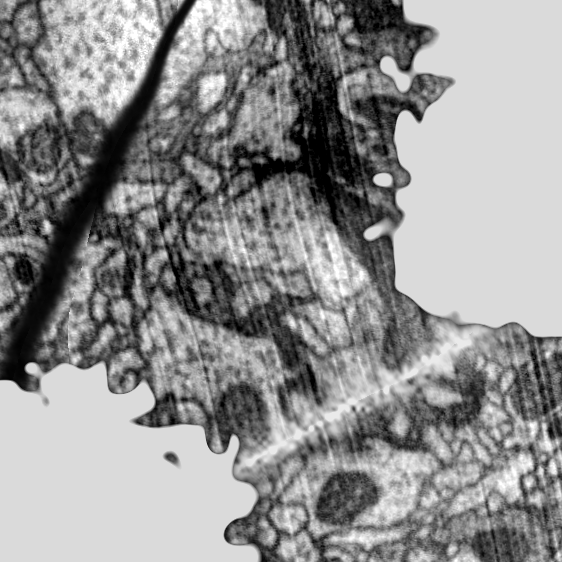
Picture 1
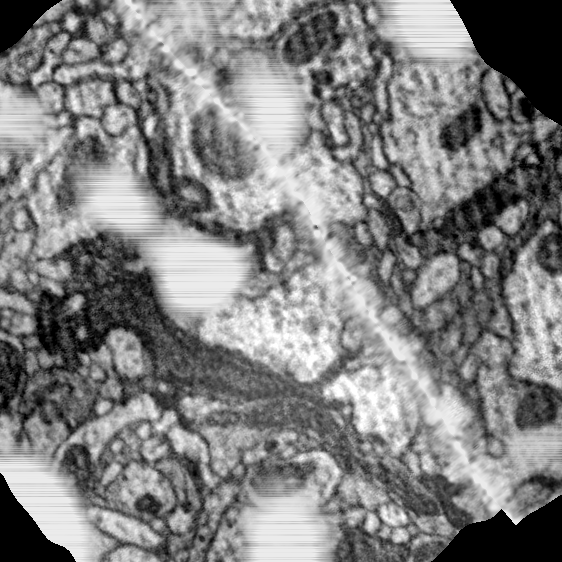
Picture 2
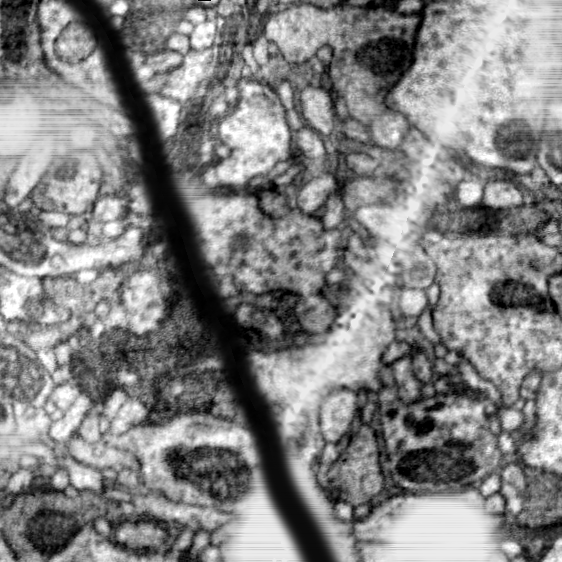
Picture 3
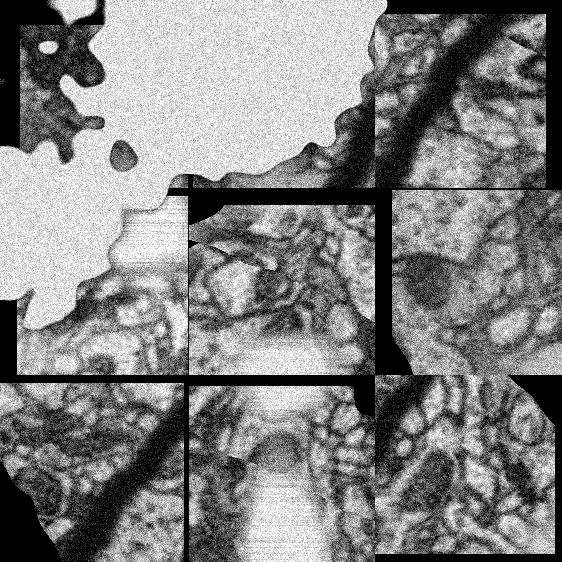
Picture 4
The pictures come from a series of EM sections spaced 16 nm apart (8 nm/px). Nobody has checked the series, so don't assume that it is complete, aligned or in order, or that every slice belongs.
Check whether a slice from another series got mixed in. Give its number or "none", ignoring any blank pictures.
none

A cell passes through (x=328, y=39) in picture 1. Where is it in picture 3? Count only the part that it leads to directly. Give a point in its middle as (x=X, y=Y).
(x=183, y=83)

